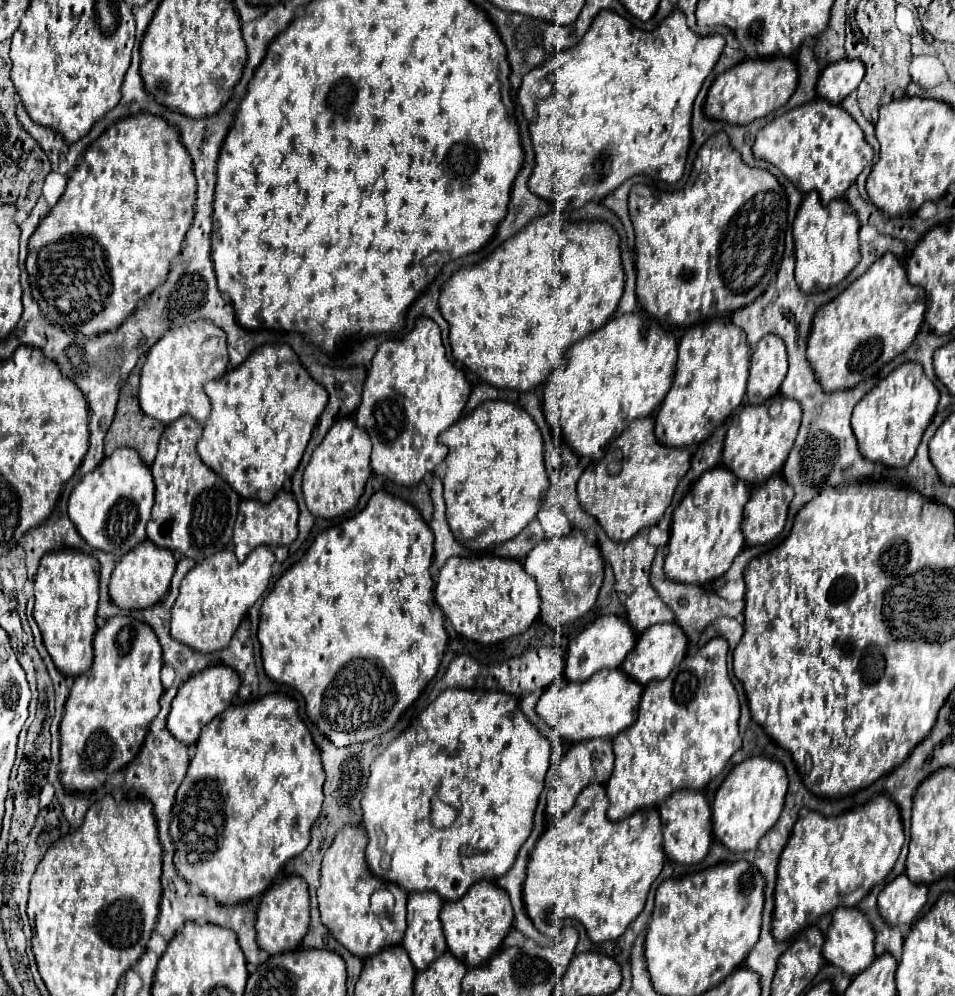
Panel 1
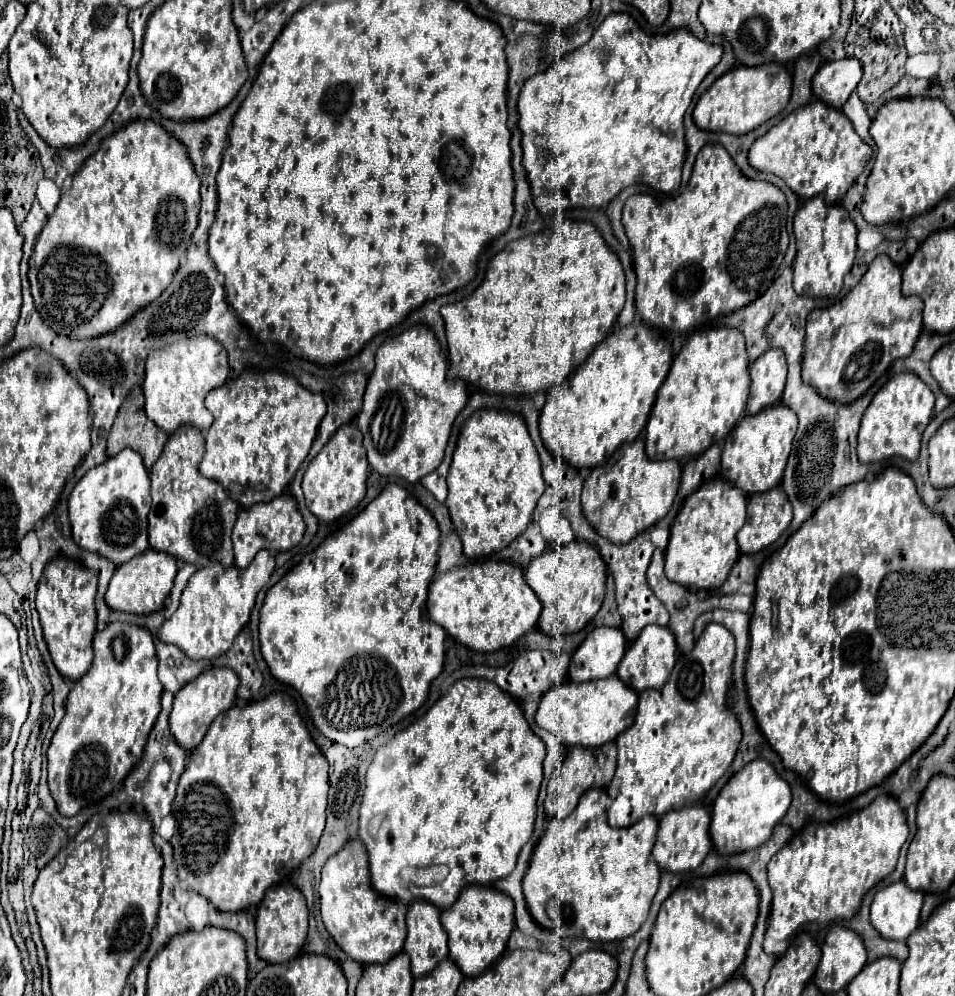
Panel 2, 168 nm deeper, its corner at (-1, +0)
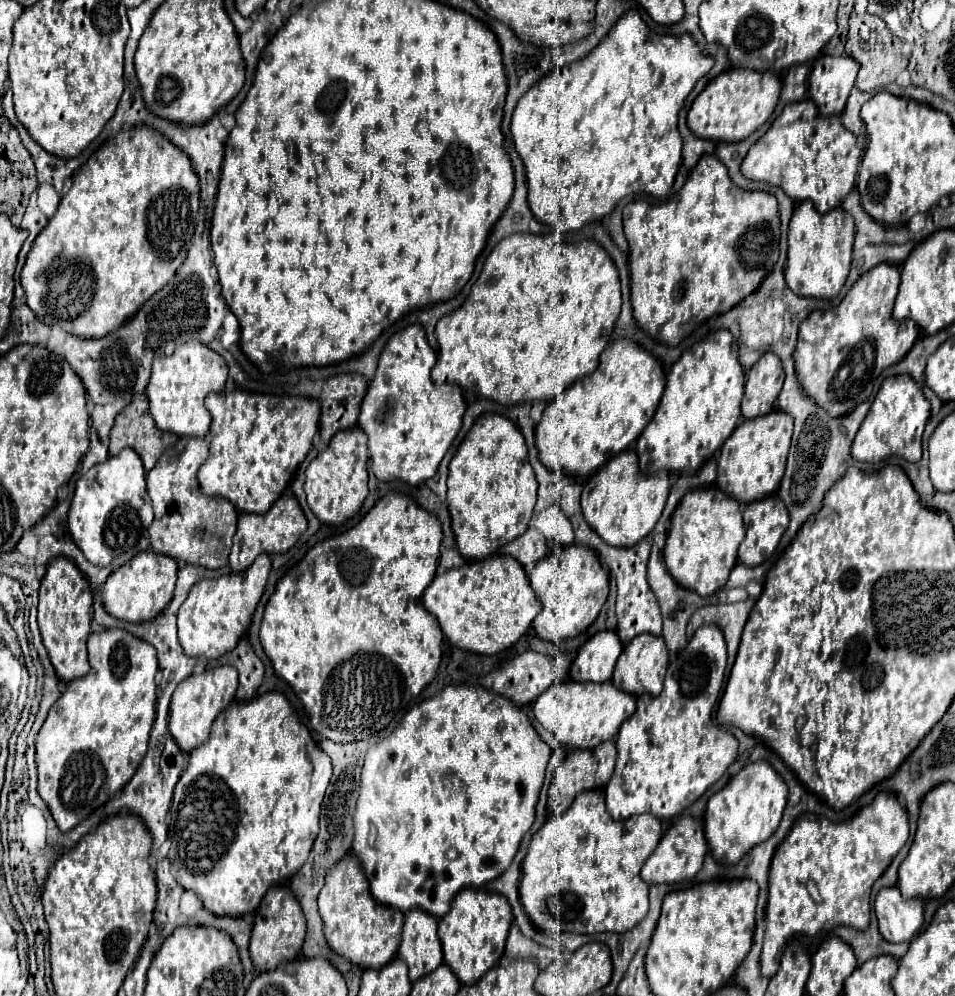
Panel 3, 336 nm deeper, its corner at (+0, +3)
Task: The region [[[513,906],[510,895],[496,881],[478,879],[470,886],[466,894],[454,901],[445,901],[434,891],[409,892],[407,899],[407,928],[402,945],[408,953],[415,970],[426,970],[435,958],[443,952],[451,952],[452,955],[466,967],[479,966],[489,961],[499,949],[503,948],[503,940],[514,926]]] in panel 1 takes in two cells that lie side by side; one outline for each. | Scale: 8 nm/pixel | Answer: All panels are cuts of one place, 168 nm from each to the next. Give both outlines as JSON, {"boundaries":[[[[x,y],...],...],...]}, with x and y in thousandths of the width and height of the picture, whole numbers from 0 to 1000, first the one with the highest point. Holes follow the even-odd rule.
{"boundaries":[[[[501,883],[492,890],[488,898],[475,905],[466,905],[460,919],[464,930],[464,937],[467,943],[468,955],[484,966],[488,971],[502,970],[512,965],[523,953],[527,952],[527,944],[533,938],[533,934],[538,930],[537,910],[535,909],[534,899],[519,885]]],[[[454,895],[428,896],[426,903],[426,932],[421,949],[427,957],[435,974],[446,974],[455,962],[468,956],[467,943],[461,924],[461,917],[466,904]]]]}

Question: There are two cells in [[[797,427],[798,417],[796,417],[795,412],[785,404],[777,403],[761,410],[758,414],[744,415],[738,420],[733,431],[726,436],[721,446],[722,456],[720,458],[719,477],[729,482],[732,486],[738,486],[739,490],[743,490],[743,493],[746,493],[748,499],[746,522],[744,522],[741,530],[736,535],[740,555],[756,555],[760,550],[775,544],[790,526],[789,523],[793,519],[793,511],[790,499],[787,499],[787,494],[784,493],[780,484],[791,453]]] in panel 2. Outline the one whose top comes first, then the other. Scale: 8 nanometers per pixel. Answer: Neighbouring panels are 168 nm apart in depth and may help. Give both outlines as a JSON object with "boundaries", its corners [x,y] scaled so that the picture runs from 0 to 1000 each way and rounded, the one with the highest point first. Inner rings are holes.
{"boundaries":[[[[820,405],[804,408],[791,417],[779,417],[755,448],[753,479],[773,488],[782,498],[817,488],[835,429],[836,419]]],[[[817,488],[782,498],[781,524],[771,537],[775,557],[792,557],[812,546],[830,521],[827,501]]]]}

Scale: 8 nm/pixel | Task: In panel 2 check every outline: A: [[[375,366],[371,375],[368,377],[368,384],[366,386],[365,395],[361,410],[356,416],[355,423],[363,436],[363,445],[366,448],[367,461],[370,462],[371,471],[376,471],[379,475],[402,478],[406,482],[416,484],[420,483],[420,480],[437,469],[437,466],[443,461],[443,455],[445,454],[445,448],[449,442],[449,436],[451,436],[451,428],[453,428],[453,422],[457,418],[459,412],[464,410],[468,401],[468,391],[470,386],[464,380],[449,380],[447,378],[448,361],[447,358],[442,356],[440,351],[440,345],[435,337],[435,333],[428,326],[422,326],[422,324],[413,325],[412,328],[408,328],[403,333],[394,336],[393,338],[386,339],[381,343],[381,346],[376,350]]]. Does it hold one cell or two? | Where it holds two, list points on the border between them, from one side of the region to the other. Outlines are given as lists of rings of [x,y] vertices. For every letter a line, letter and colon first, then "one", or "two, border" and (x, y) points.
A: one

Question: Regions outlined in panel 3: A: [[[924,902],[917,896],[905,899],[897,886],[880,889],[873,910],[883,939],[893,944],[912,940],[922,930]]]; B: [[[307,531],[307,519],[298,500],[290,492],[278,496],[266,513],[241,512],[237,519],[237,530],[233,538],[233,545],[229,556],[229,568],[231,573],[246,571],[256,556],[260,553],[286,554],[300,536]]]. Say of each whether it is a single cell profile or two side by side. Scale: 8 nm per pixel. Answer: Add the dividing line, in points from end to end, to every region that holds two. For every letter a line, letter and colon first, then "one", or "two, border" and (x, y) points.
A: one
B: one

